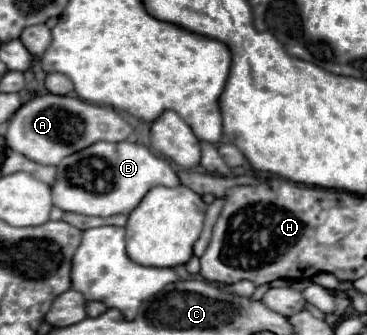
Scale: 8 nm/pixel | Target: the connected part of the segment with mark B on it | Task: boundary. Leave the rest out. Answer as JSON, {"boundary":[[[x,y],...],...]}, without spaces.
{"boundary":[[[96,142],[88,146],[82,152],[76,152],[72,156],[66,156],[56,172],[56,184],[52,188],[54,206],[58,206],[64,212],[76,212],[76,214],[88,214],[88,216],[114,216],[114,214],[130,214],[144,194],[154,186],[178,186],[178,174],[170,166],[170,162],[150,148],[142,144],[132,142]]]}

